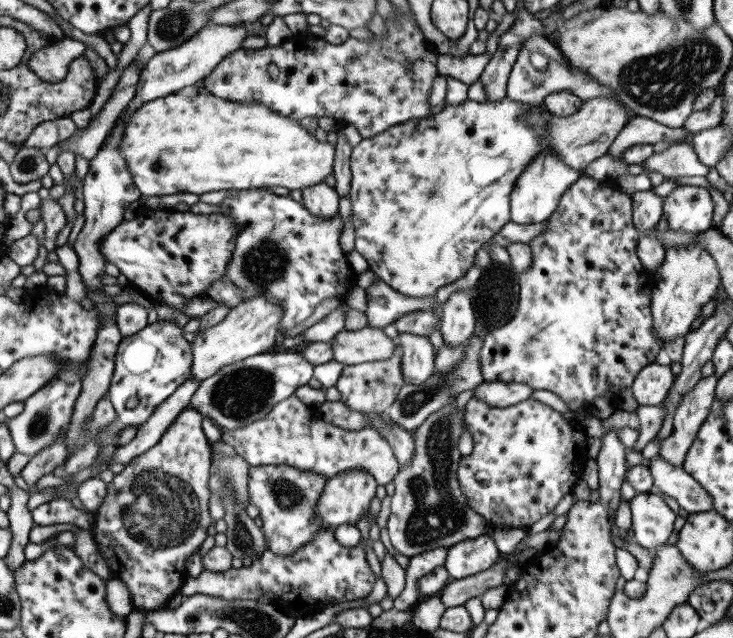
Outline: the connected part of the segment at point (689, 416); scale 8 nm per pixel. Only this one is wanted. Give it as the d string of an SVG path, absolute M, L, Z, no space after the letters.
M713 374L701 377L676 406L672 431L666 439L662 439L658 448L658 455L670 465L682 466L685 453L689 450L696 432L710 413L717 379Z

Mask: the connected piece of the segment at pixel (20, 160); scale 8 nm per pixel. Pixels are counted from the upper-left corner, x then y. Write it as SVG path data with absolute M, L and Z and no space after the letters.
M22 146L7 166L12 179L19 184L40 179L47 174L50 165L44 158L44 151Z

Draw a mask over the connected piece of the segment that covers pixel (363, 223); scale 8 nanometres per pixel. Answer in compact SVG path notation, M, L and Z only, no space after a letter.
M506 97L493 103L471 102L471 100L465 100L465 102L456 105L447 103L433 116L414 118L402 123L396 123L382 130L378 135L361 139L356 146L353 146L351 157L349 158L349 170L351 172L348 192L351 204L350 218L354 230L354 248L366 260L367 269L373 271L379 279L388 284L392 288L391 290L395 290L398 294L409 296L409 298L417 298L417 300L435 297L440 286L461 278L467 272L467 268L474 264L475 251L484 242L487 242L504 224L510 221L507 217L507 198L514 187L514 182L519 173L525 170L529 164L533 164L533 158L537 154L551 152L551 154L559 156L559 160L567 168L577 171L580 175L591 161L607 154L613 139L626 125L626 116L628 115L621 105L615 103L613 99L595 97L583 101L577 112L569 116L555 116L548 112L544 116L546 118L546 132L544 134L536 134L530 128L530 124L528 124L531 107L532 105L517 103Z

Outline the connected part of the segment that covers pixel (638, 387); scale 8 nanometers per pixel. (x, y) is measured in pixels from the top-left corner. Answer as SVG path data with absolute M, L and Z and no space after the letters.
M660 360L644 366L635 375L630 389L639 405L655 406L666 398L673 381L668 363Z

